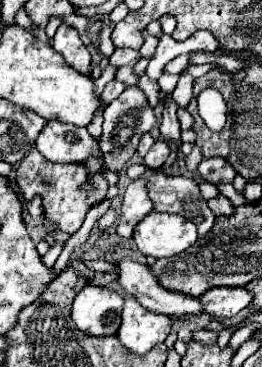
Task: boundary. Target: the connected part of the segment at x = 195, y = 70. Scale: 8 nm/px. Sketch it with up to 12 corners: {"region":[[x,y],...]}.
{"region":[[218,63],[190,65],[183,72],[200,77],[214,67],[223,73],[227,70]]}

